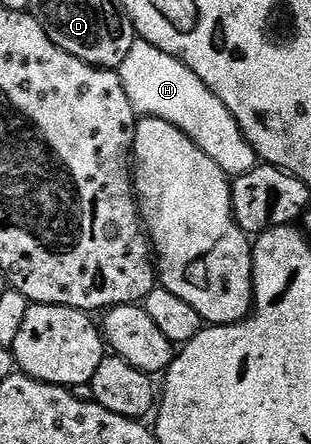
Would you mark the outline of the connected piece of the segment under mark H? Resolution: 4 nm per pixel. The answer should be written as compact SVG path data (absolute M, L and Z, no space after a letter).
M136 41L117 70L121 85L125 85L125 97L129 97L129 105L133 105L136 113L148 119L169 121L169 125L181 129L181 133L185 133L205 157L217 161L226 175L247 174L257 165L253 145L249 145L241 133L233 113L229 113L221 97L214 95L209 85L205 85L193 69L177 61L177 57L157 49L157 45Z

